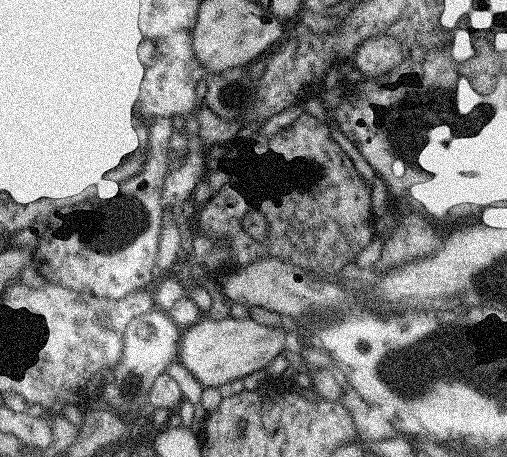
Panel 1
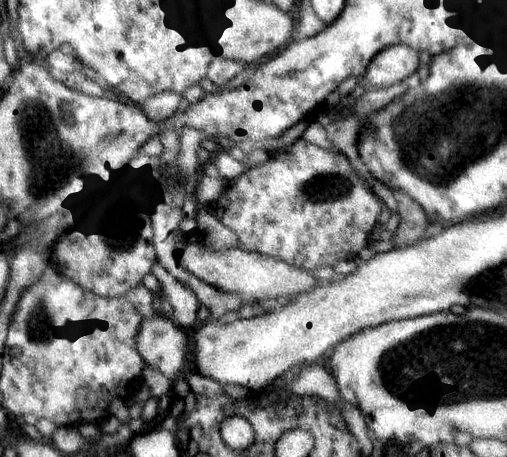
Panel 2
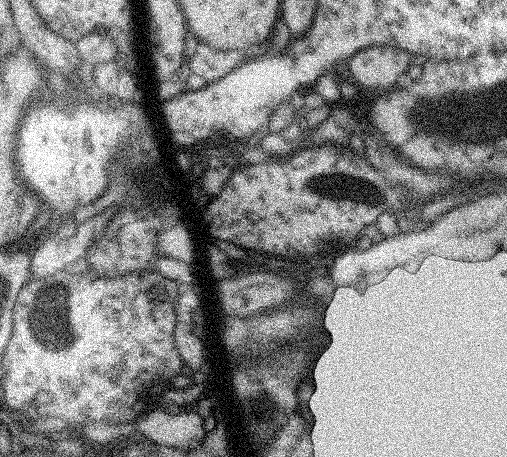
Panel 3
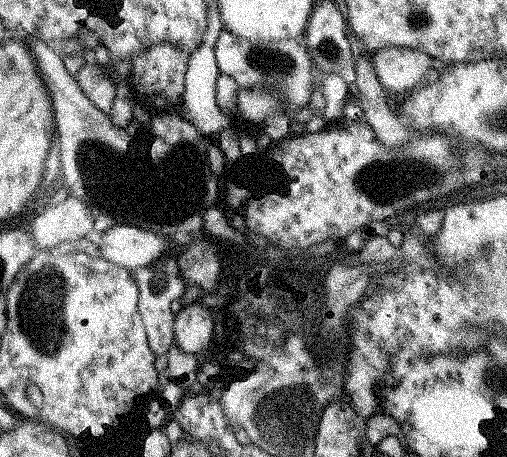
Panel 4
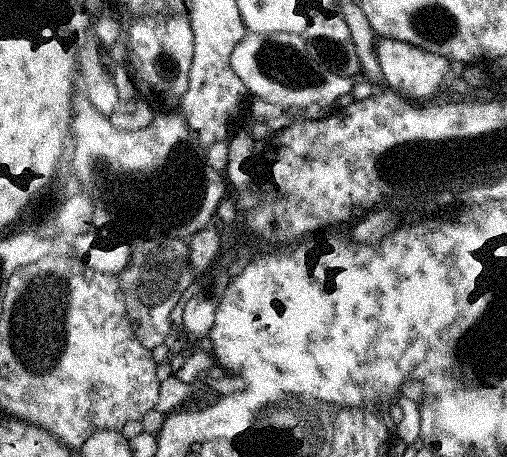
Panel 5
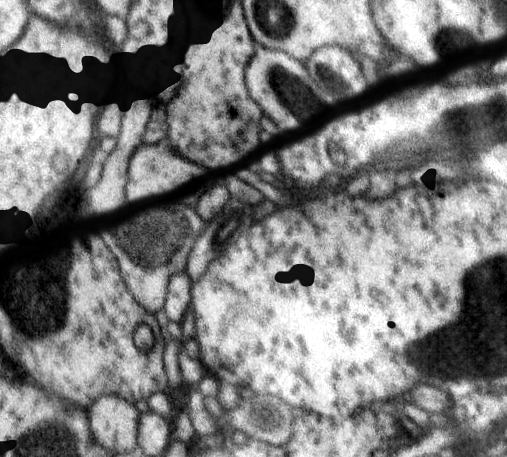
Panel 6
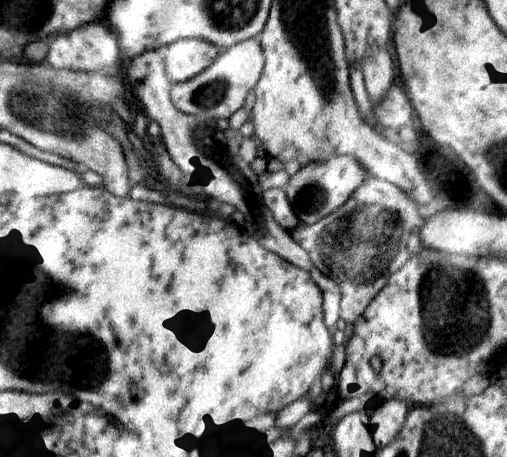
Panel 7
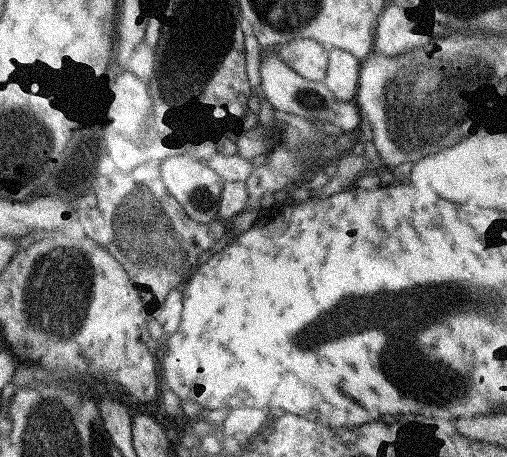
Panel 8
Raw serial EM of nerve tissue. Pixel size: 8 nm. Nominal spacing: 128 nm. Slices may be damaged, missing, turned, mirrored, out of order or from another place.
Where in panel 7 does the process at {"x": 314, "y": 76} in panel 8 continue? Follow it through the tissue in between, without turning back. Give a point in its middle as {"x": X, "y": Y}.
{"x": 185, "y": 59}

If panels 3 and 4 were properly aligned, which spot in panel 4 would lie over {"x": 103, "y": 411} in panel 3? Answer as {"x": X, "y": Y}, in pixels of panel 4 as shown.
{"x": 86, "y": 420}

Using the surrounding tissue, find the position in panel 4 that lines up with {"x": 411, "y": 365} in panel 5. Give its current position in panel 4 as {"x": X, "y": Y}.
{"x": 406, "y": 368}

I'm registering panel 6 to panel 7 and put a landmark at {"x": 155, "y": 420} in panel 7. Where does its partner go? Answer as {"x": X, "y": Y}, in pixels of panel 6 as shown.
{"x": 342, "y": 397}

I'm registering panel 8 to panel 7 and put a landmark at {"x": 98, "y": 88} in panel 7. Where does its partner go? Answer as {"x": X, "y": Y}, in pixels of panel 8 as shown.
{"x": 394, "y": 82}

